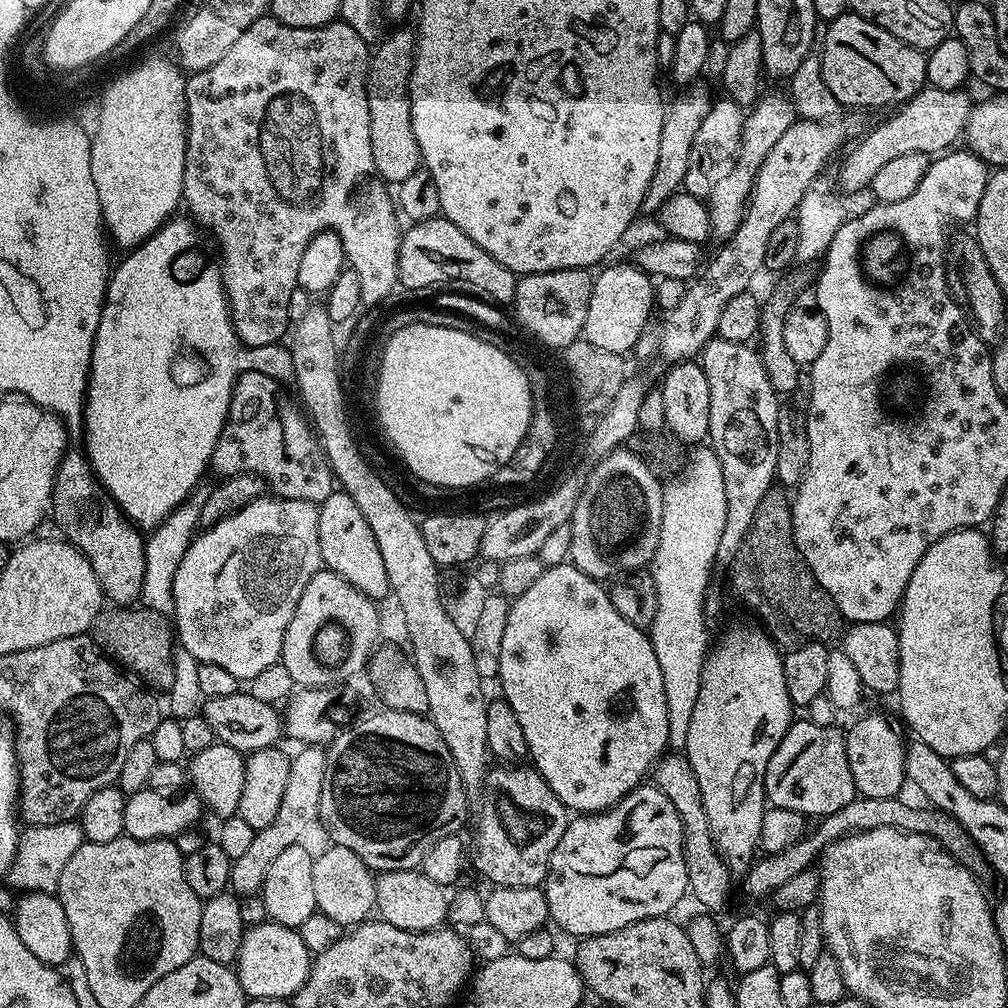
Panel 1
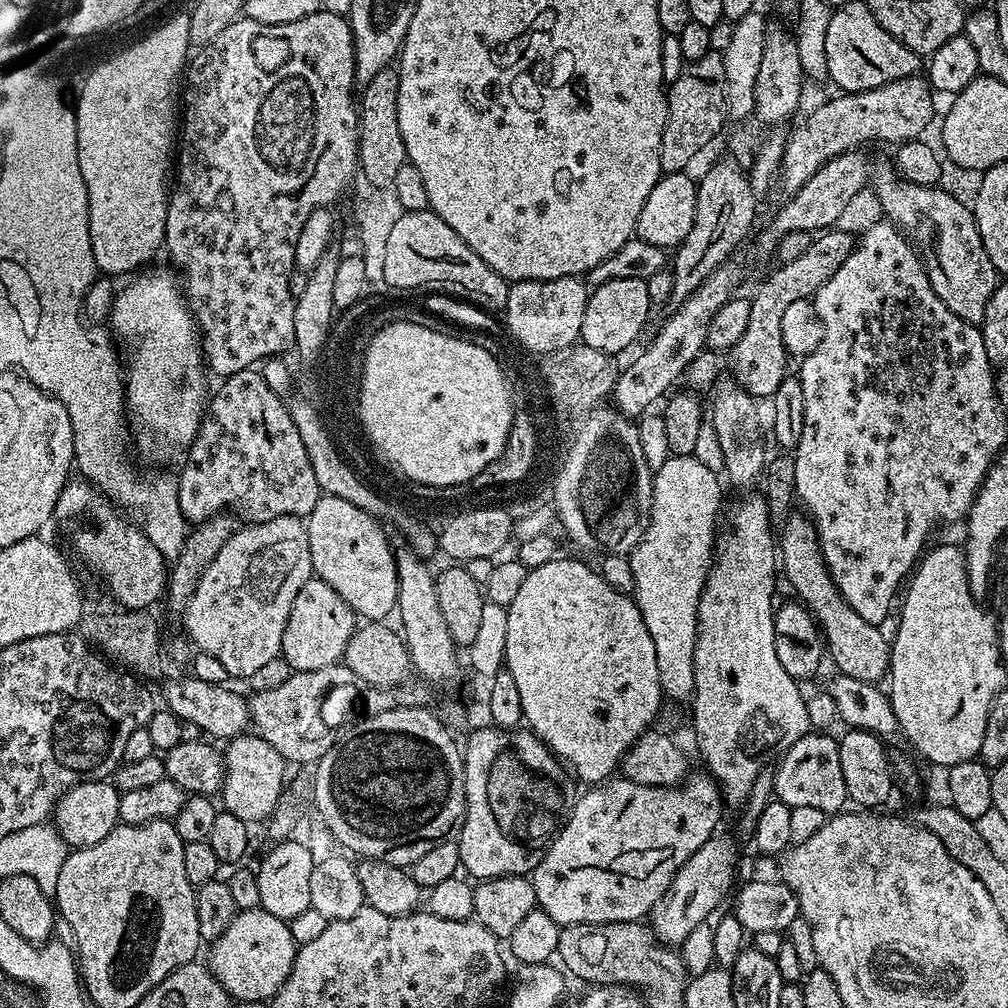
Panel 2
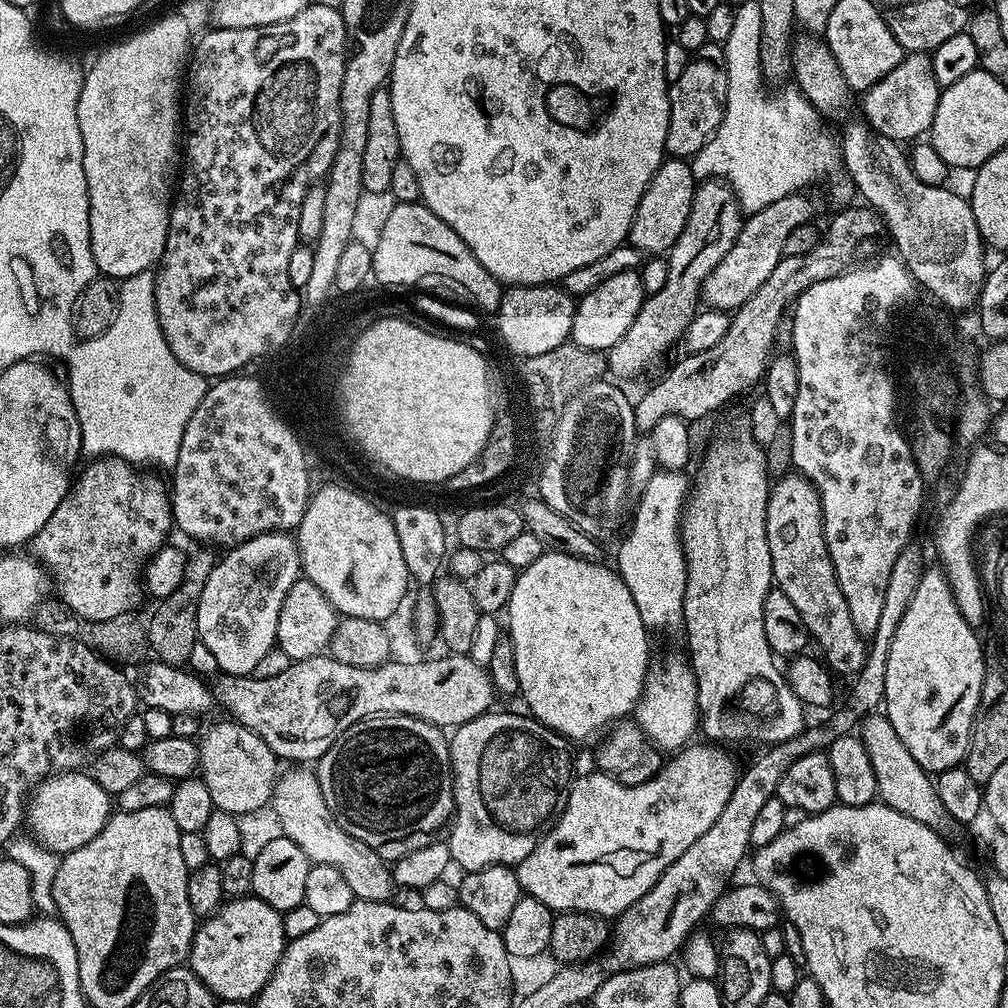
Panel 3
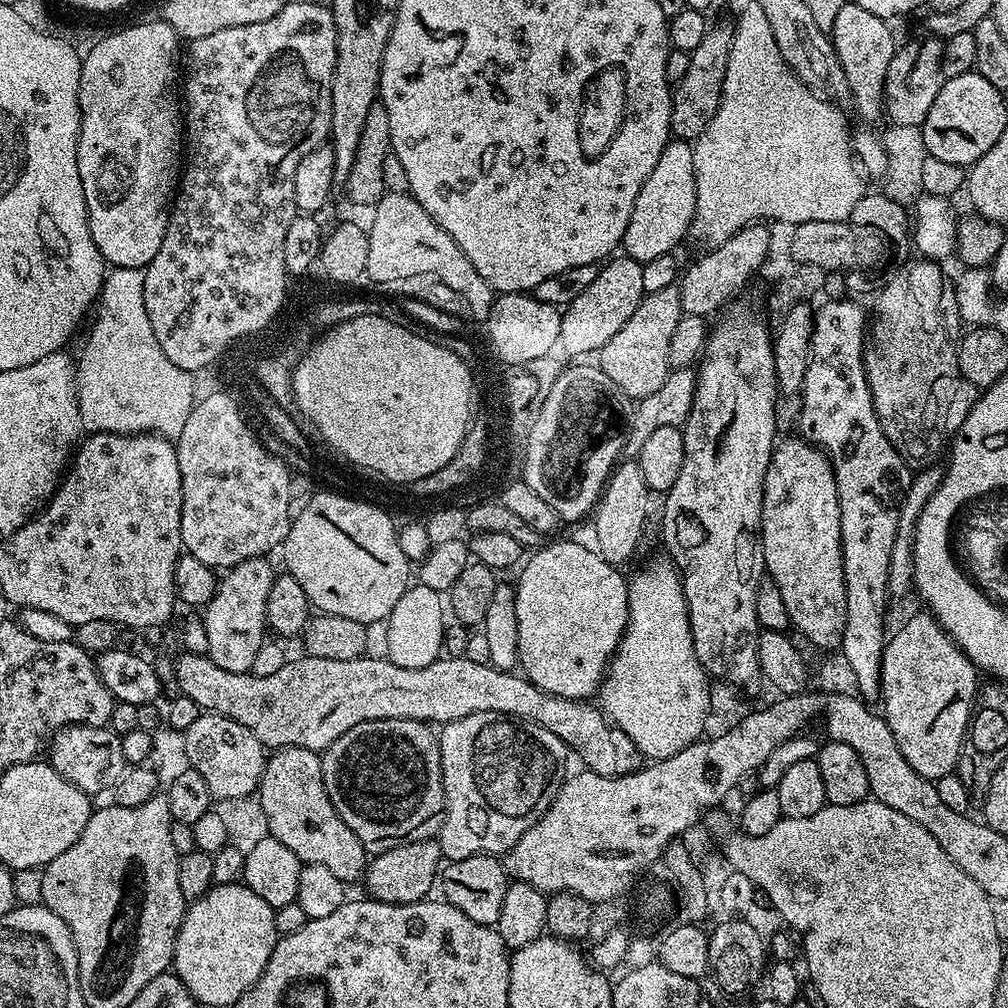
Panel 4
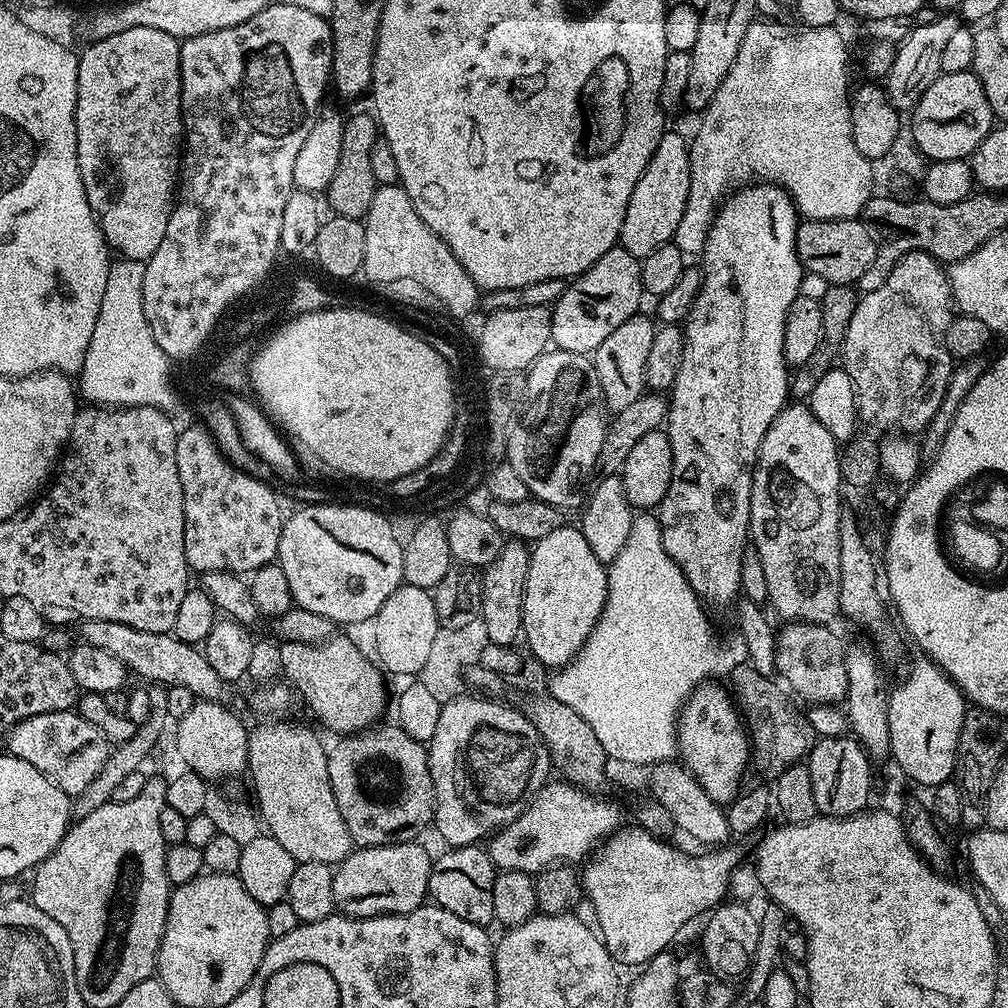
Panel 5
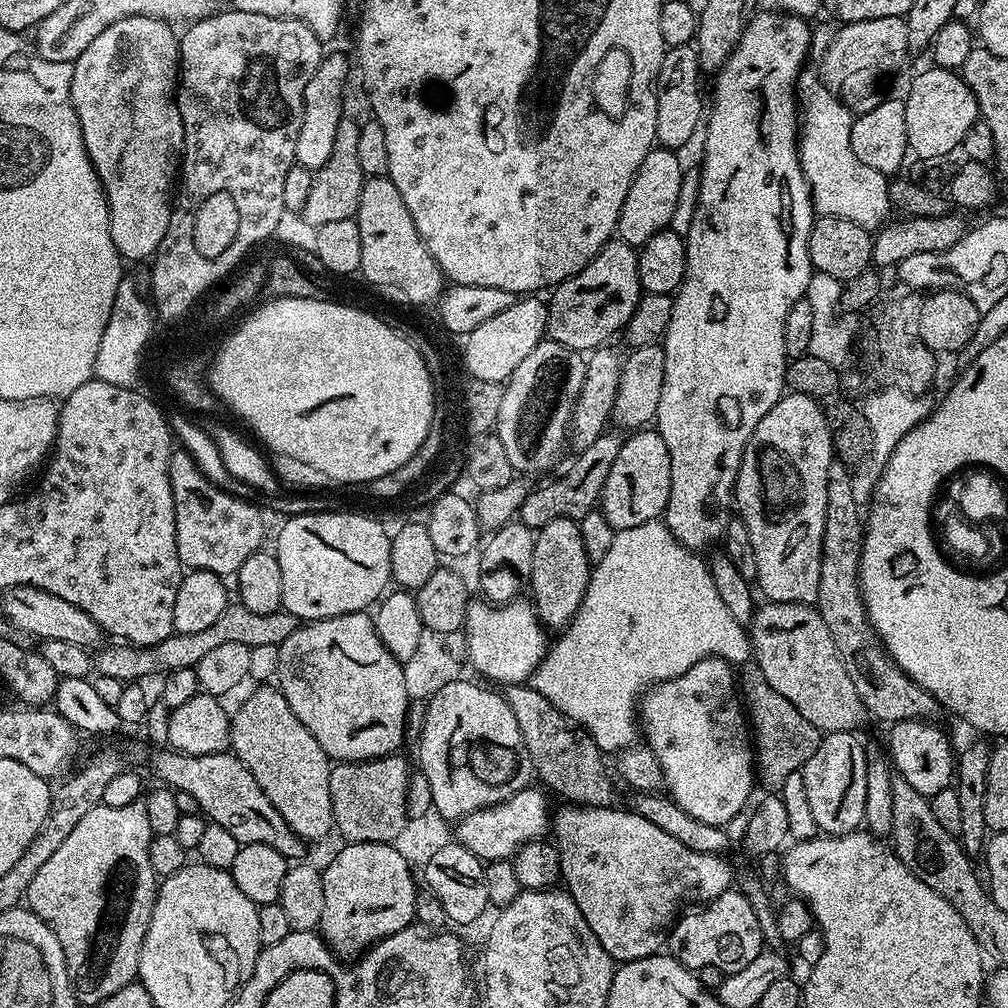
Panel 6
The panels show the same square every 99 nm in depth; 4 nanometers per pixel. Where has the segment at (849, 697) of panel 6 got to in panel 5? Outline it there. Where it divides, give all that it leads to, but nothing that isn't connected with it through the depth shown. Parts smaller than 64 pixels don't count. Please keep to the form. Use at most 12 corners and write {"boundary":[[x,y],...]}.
{"boundary":[[822,624],[777,633],[777,673],[808,704],[848,689],[844,642]]}

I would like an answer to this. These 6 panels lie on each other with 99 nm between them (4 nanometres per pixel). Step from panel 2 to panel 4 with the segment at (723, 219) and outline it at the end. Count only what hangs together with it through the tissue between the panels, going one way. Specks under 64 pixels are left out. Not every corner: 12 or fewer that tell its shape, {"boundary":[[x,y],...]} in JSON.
{"boundary":[[680,289],[647,293],[598,366],[638,401],[666,382]]}

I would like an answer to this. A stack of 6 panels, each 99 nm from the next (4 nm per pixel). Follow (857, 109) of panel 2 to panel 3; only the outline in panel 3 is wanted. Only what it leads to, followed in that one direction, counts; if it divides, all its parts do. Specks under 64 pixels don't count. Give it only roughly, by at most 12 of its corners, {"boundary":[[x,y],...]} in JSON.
{"boundary":[[909,52],[862,96],[863,119],[897,142],[929,131],[942,89]]}

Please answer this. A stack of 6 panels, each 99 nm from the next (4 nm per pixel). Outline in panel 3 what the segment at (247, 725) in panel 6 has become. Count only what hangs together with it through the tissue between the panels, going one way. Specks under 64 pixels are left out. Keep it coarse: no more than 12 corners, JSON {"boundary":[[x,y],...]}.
{"boundary":[[315,771],[279,773],[270,807],[312,864],[358,900],[387,901],[392,868],[334,818]]}

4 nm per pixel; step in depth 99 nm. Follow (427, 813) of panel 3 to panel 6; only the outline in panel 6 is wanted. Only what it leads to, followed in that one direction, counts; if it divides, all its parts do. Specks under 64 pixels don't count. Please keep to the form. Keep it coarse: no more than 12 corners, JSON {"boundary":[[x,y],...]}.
{"boundary":[[403,755],[331,765],[335,831],[392,844],[406,826]]}

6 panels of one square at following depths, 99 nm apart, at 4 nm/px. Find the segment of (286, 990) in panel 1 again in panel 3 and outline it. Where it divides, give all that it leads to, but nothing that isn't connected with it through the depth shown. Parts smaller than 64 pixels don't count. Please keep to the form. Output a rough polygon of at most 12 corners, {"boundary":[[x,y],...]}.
{"boundary":[[255,894],[199,921],[192,973],[251,1001],[284,953],[281,913]]}

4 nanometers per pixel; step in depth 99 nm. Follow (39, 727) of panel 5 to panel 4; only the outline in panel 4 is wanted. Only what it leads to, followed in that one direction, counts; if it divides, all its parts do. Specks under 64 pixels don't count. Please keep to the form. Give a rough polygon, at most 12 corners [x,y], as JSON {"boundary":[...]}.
{"boundary":[[70,724],[46,760],[89,794],[115,789],[126,771],[120,736]]}

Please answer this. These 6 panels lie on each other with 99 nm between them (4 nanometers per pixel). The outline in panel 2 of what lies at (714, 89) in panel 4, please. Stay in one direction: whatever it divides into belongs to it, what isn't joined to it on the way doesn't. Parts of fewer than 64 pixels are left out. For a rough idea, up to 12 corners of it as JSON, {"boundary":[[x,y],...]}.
{"boundary":[[719,51],[667,85],[660,170],[682,172],[729,119]]}

